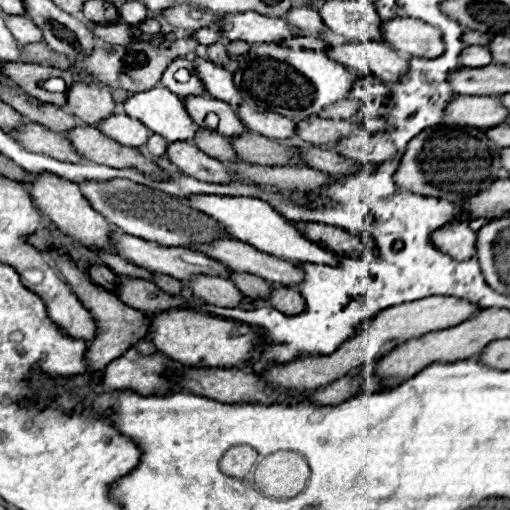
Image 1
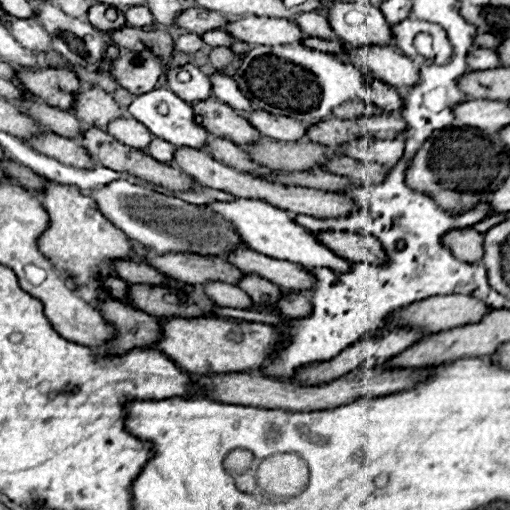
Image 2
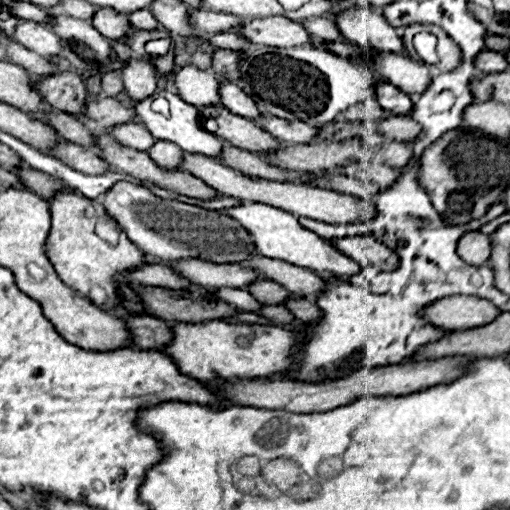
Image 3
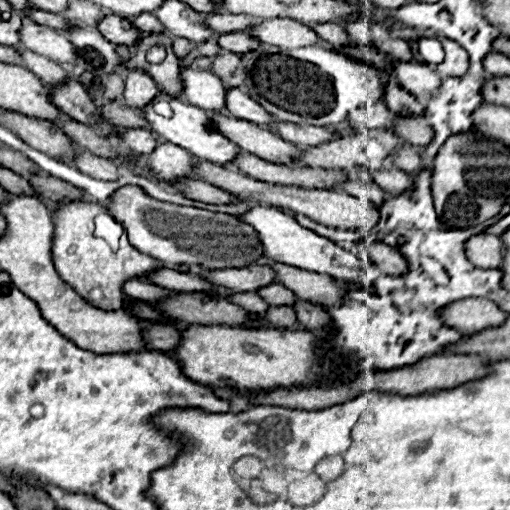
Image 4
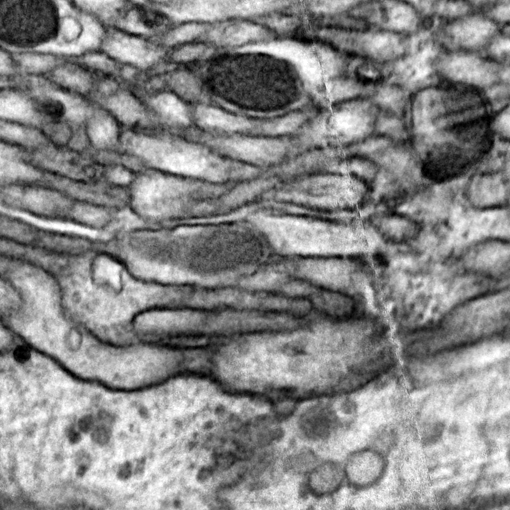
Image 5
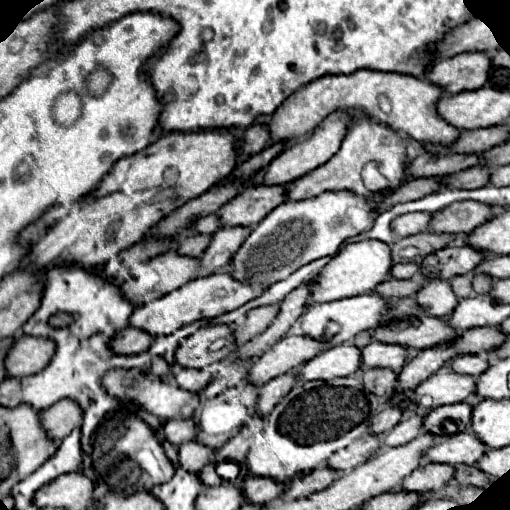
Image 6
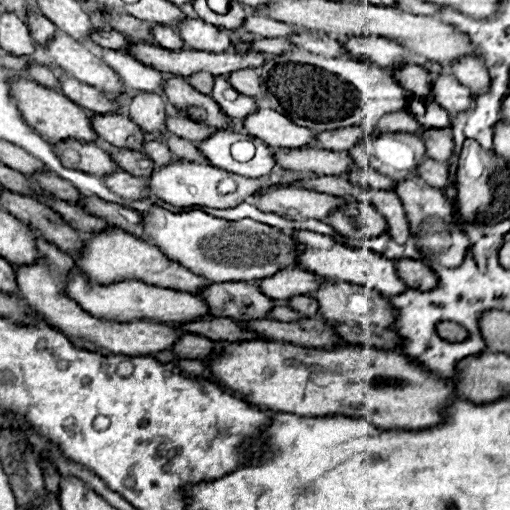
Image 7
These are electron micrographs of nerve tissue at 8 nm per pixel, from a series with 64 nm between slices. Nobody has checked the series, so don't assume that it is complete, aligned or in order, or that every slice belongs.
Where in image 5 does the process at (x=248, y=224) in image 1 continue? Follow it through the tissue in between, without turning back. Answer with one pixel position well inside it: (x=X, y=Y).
(x=289, y=235)

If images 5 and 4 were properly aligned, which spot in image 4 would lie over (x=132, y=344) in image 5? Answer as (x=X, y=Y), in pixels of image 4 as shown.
(x=113, y=309)

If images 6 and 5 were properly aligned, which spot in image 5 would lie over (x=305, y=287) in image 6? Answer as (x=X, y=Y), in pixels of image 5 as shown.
(x=223, y=205)

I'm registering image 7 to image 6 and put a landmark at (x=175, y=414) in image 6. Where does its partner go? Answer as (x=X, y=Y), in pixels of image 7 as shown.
(x=418, y=184)

